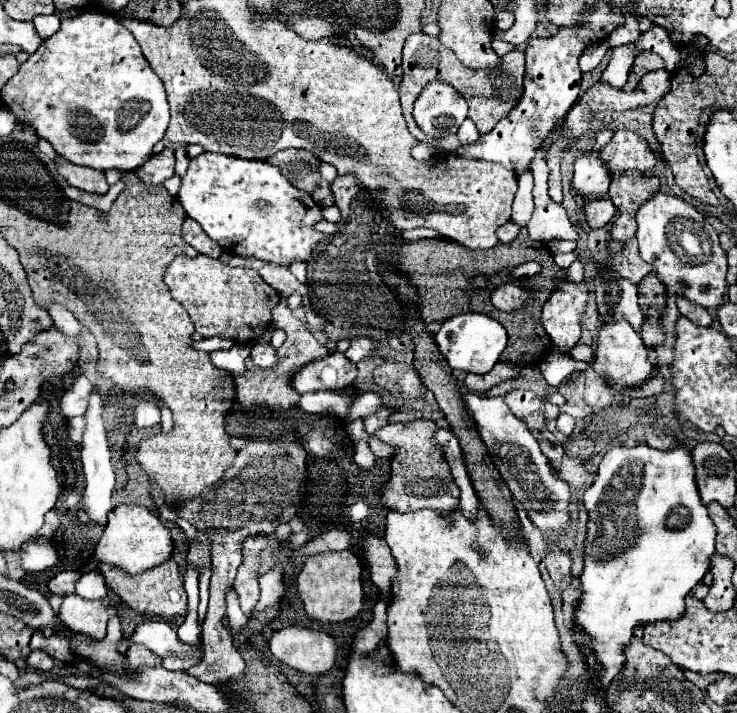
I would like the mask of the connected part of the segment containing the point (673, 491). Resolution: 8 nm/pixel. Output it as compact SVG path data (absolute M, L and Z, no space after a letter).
M679 443L679 447L673 447L673 451L659 451L647 445L637 445L637 447L611 447L605 457L599 463L599 471L597 471L597 479L595 483L585 491L583 495L583 503L587 507L589 513L589 523L587 523L587 541L585 541L585 569L581 579L581 599L579 605L575 609L575 621L581 629L585 629L591 637L593 637L593 667L601 665L603 667L603 687L609 685L609 681L619 673L625 657L623 657L623 649L629 643L631 635L633 635L633 627L637 625L645 625L651 621L663 621L663 619L677 619L683 611L685 611L685 595L697 585L701 583L701 579L705 577L705 573L709 571L709 563L711 563L711 555L715 555L715 525L711 521L711 517L707 515L707 507L703 505L703 501L699 499L699 491L697 491L697 483L695 483L695 465L691 459L691 447L687 447L685 443Z

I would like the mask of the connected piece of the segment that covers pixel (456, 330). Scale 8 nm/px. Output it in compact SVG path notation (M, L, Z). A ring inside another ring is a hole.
M461 313L441 323L441 329L435 335L439 351L447 359L451 369L459 369L465 373L487 373L499 361L507 345L507 333L503 325L489 315L483 313Z

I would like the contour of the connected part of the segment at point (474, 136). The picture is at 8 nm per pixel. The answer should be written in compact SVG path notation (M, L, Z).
M467 118L459 127L457 137L462 145L474 143L479 138L479 131L475 124Z

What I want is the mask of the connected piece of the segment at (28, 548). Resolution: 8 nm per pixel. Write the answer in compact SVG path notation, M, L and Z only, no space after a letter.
M31 541L31 543L23 545L19 555L21 555L21 565L27 573L45 571L57 563L57 553L55 553L51 543L37 545L35 541Z

